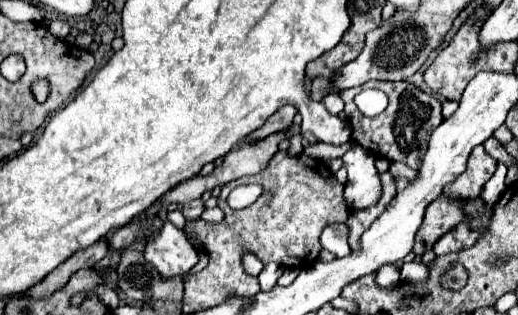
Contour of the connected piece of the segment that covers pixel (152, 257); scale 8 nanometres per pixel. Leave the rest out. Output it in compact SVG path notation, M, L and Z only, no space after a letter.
M165 222L161 232L153 240L145 242L143 256L165 278L183 276L199 260L197 250L189 244L183 230L171 222Z

